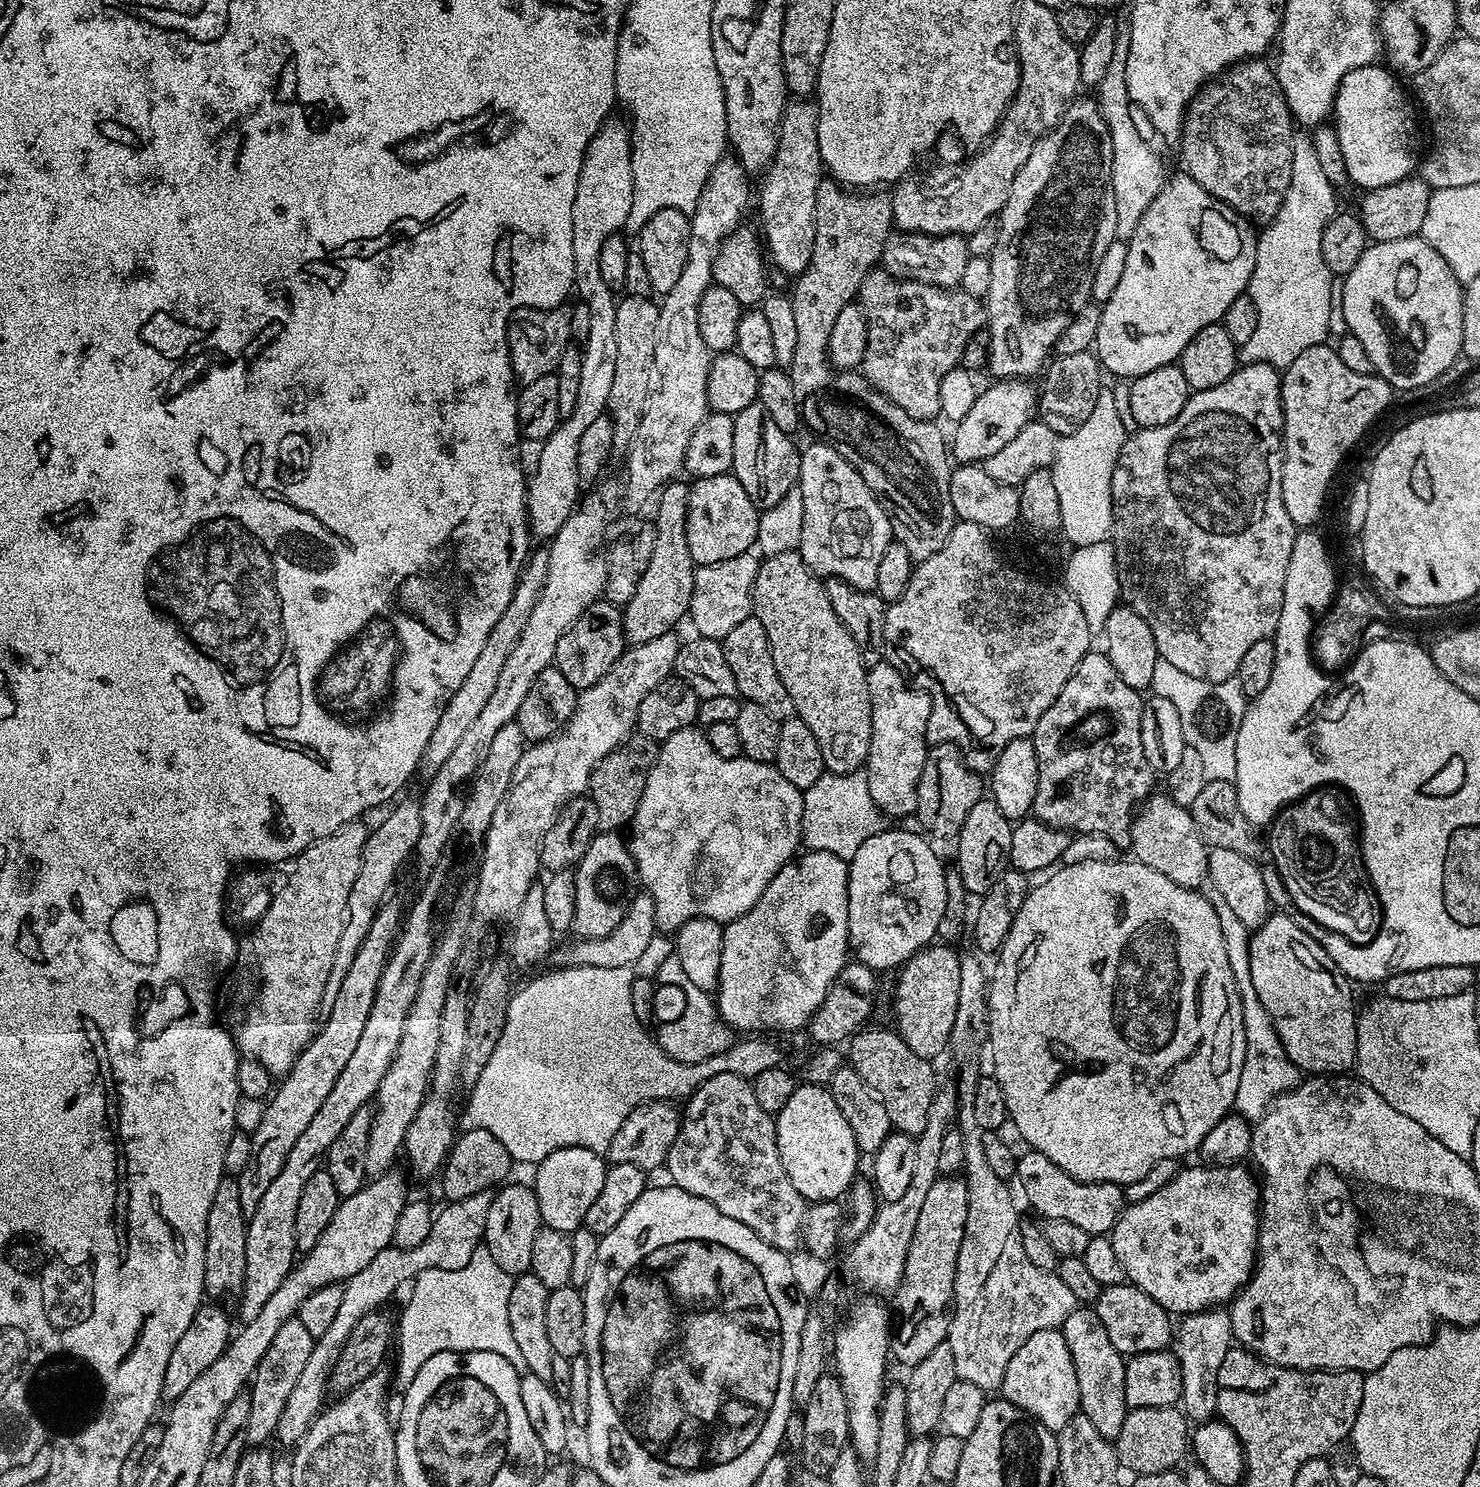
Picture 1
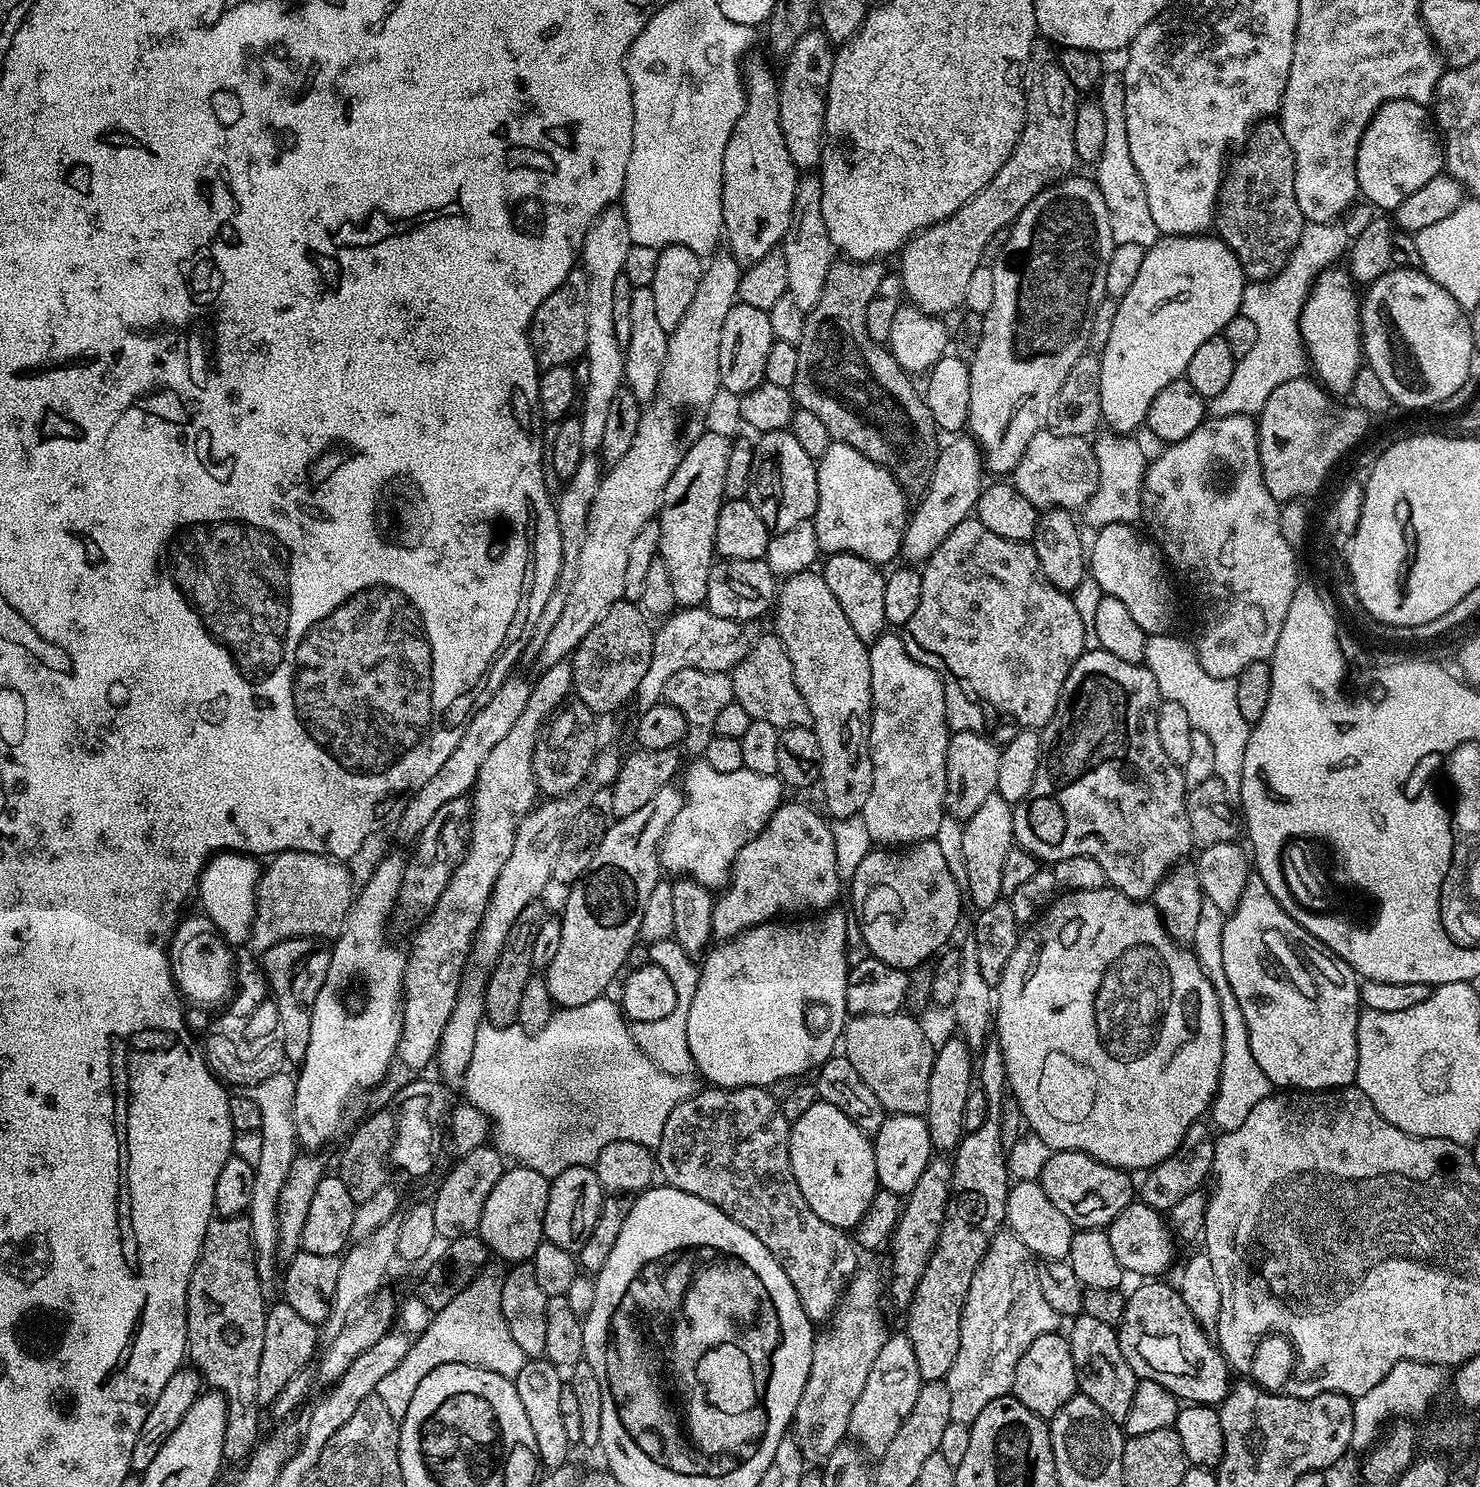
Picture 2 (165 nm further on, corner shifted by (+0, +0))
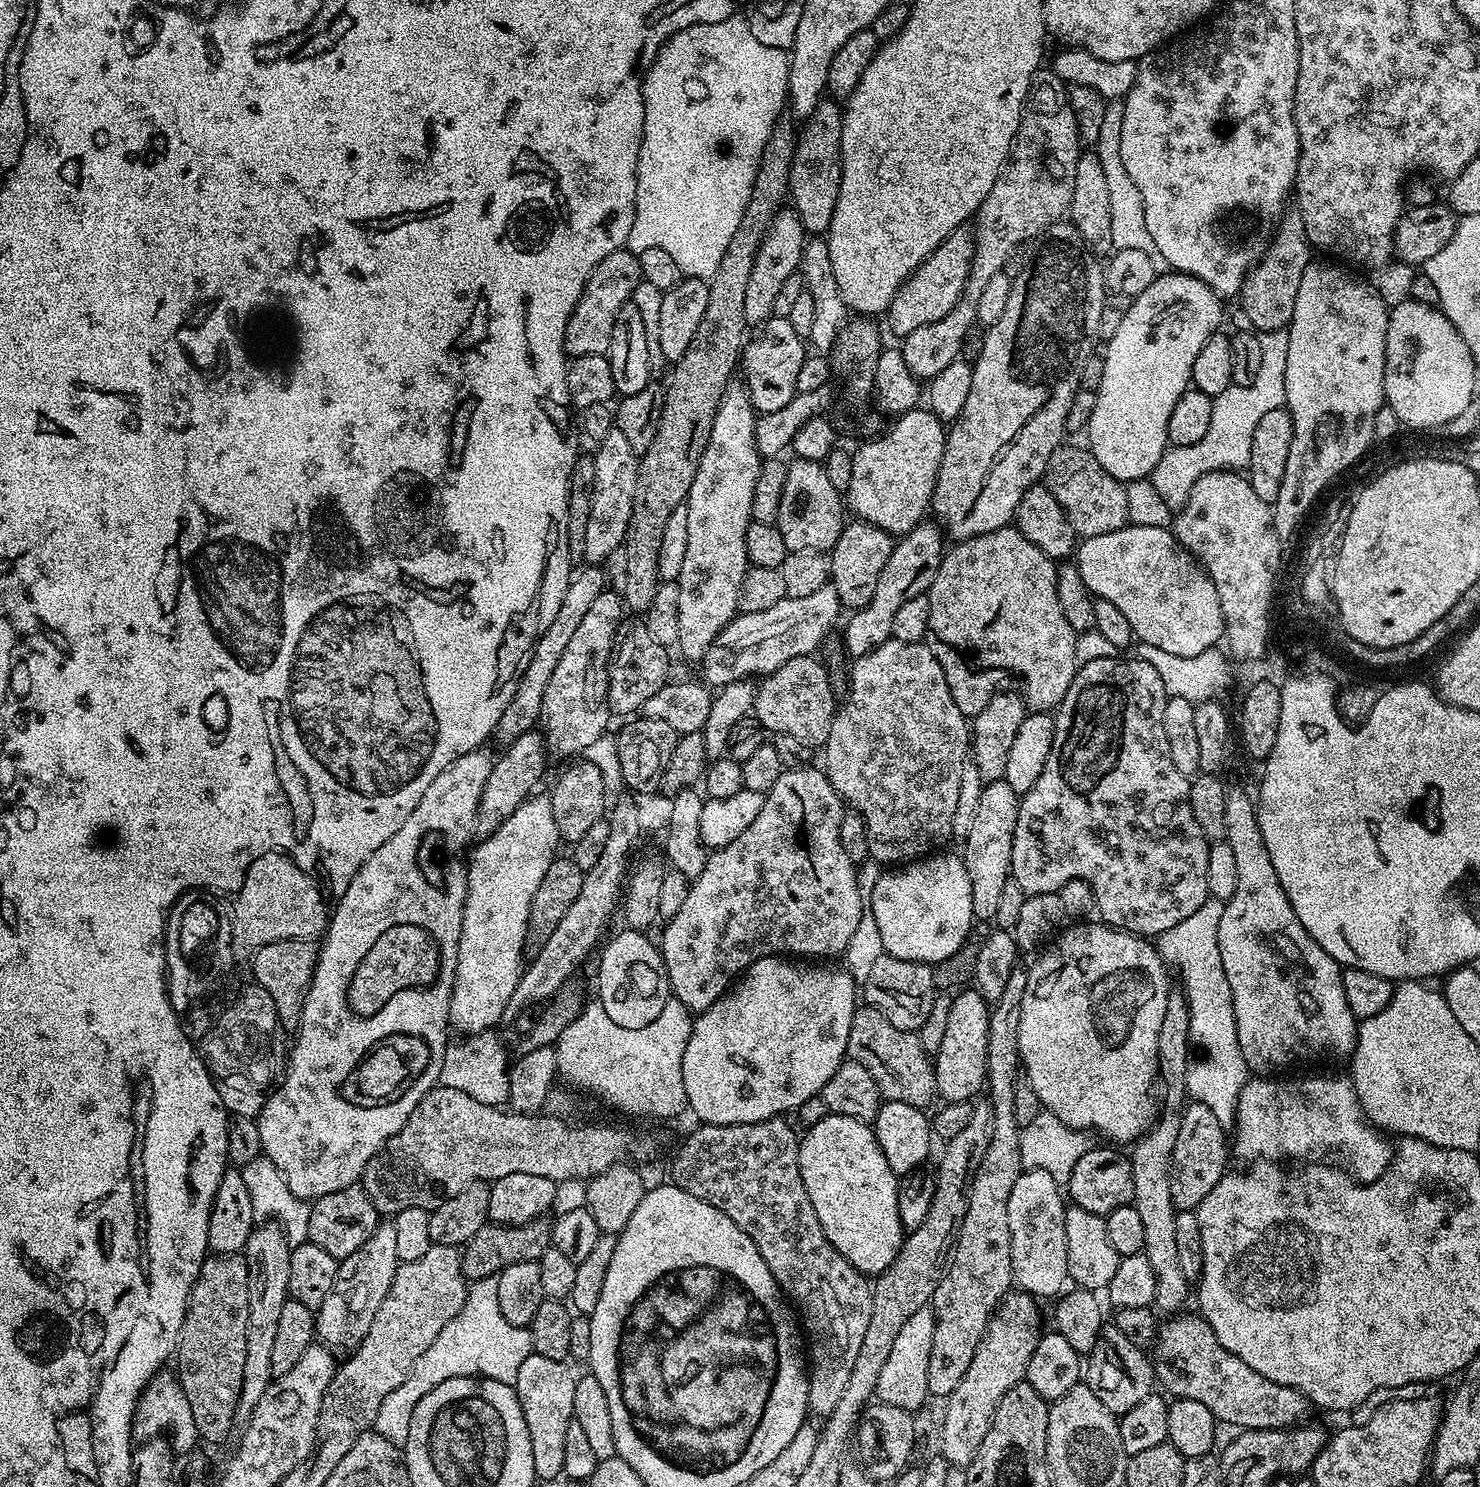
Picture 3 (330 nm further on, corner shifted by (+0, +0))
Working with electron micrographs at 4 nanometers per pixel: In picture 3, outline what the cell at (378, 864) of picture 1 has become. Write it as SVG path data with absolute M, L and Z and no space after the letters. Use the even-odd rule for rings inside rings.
M584 566L581 572L579 569L569 579L568 589L562 598L562 606L558 606L558 614L554 614L554 622L550 622L550 626L546 626L546 630L540 633L539 638L533 644L531 653L515 681L516 692L510 702L503 705L503 716L495 723L495 737L499 737L503 741L502 743L509 744L522 734L531 732L537 727L542 710L542 698L546 694L546 682L550 682L550 674L554 674L554 669L558 666L558 661L561 660L562 653L565 652L566 646L570 642L570 637L575 633L577 626L582 623L586 610L590 610L594 598L598 598L598 594L602 594L606 590L604 570L600 566Z

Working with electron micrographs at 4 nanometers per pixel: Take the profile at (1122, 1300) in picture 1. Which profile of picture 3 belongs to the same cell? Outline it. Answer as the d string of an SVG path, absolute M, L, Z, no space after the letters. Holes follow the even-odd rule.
M1199 1314L1159 1325L1154 1345L1154 1372L1159 1383L1160 1380L1164 1383L1165 1393L1173 1392L1171 1395L1181 1400L1202 1402L1221 1425L1233 1424L1236 1430L1291 1430L1307 1421L1304 1419L1310 1402L1301 1392L1262 1378L1258 1370L1250 1370L1242 1358L1230 1354L1230 1350L1218 1342L1212 1327Z

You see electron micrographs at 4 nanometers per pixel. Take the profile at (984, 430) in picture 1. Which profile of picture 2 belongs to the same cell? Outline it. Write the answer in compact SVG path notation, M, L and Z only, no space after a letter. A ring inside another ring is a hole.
M960 434L948 445L941 447L936 454L934 474L928 483L928 489L919 497L920 505L915 505L914 511L908 517L908 529L904 531L904 545L900 548L900 556L909 565L920 566L929 560L946 542L946 534L958 526L958 522L969 519L975 513L976 503L980 497L982 481L986 476L986 465L980 450L980 445L971 435Z

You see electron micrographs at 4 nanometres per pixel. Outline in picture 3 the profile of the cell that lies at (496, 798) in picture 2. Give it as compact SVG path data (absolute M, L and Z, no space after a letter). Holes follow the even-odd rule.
M605 590L594 598L590 610L582 618L570 642L562 653L550 682L546 682L546 694L542 698L542 735L547 747L560 756L572 756L587 753L598 738L608 731L608 670L614 655L614 649L621 631L620 619L626 616L619 591ZM544 724L544 728L543 728ZM575 752L580 752L576 753Z

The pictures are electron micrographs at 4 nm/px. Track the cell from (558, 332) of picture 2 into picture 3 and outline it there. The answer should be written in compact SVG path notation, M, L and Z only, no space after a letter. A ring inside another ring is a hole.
M627 247L614 250L614 254L606 254L606 258L602 258L594 274L590 274L582 290L582 298L578 298L578 306L574 306L574 314L570 314L570 322L564 331L564 351L569 357L603 356L607 353L610 334L614 334L614 318L618 318L618 310L622 310L626 301L632 299L641 279L639 255L628 251Z

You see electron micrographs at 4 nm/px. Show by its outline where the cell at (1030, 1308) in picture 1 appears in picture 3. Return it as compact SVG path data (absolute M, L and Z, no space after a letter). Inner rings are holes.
M1027 1290L1009 1291L988 1321L988 1329L984 1332L978 1350L974 1350L974 1359L966 1374L962 1374L962 1382L958 1382L958 1386L954 1386L954 1390L946 1397L945 1404L948 1405L944 1408L944 1425L940 1428L939 1451L951 1467L967 1470L971 1466L978 1454L978 1446L982 1446L982 1438L986 1438L986 1430L990 1430L990 1422L994 1418L994 1410L998 1410L998 1402L1002 1402L1006 1390L1024 1380L1030 1354L1034 1354L1034 1346L1042 1332L1040 1308L1036 1304L1039 1304L1037 1297Z

